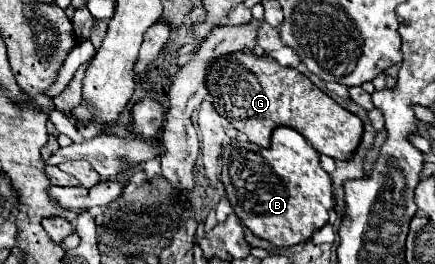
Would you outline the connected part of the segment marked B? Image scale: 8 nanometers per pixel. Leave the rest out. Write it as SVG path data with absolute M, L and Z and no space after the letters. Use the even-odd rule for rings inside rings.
M279 126L273 130L271 148L259 148L251 142L235 142L225 148L221 182L225 184L227 198L233 206L233 212L239 216L241 224L249 228L257 238L271 242L273 246L287 248L311 240L313 232L323 228L329 222L329 212L333 210L333 184L331 176L321 168L319 154L315 148L295 130Z

